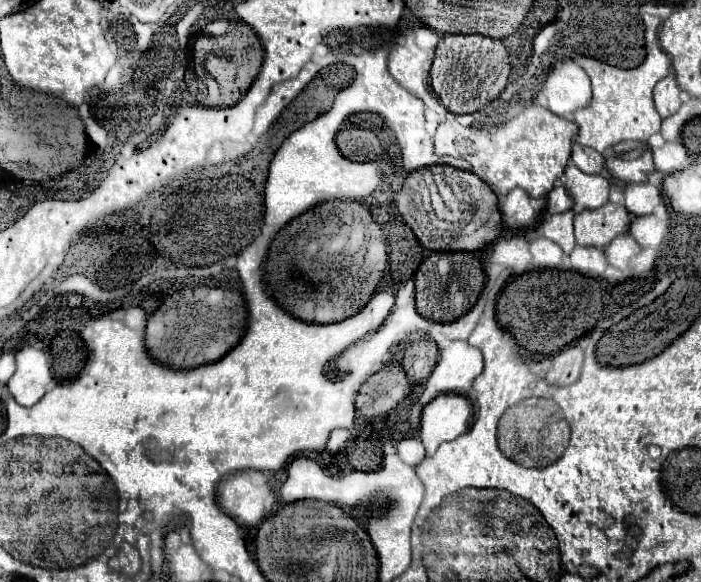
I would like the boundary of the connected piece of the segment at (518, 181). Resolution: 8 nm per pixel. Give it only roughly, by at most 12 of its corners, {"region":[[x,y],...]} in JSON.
{"region":[[531,104],[493,140],[441,142],[495,194],[551,192],[573,122]]}

